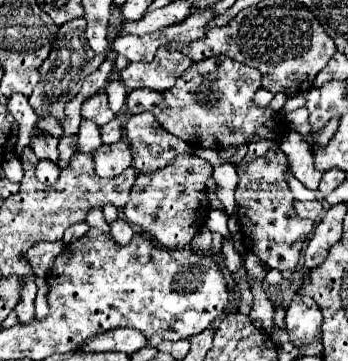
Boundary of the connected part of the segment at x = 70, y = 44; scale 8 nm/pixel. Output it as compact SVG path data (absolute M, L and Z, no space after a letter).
M76 18L63 24L59 28L59 34L53 42L53 48L47 56L47 60L41 64L39 68L39 74L41 74L41 80L37 82L33 94L29 96L29 104L33 106L35 114L39 118L55 118L61 126L65 124L67 120L67 114L65 114L65 104L79 92L79 86L83 84L83 80L95 72L101 62L106 59L104 54L95 54L89 44L87 44L87 38L85 38L85 18Z

